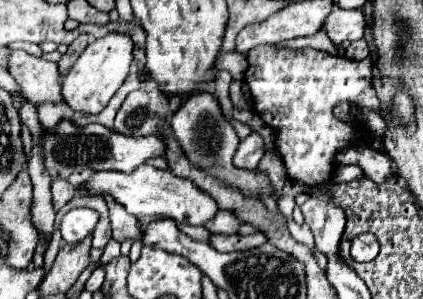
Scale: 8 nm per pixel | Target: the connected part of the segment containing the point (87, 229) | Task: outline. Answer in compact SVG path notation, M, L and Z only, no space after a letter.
M72 208L70 212L64 214L60 222L60 234L62 240L68 244L76 244L88 236L98 222L98 212L90 208Z

